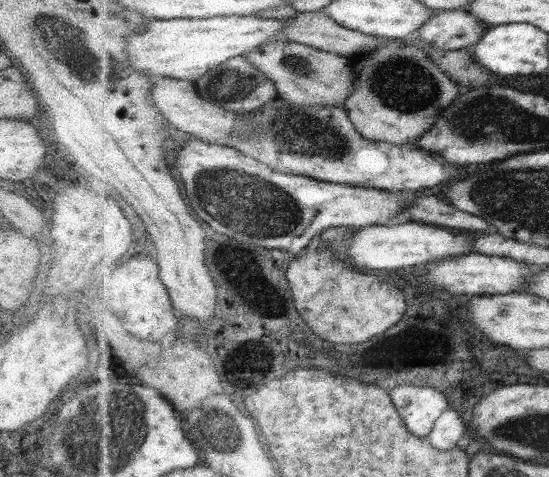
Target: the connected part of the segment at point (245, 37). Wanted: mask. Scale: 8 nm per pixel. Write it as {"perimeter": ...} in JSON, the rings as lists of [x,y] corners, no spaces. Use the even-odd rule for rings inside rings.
{"perimeter":[[[216,16],[207,19],[153,20],[143,34],[128,40],[129,60],[136,69],[154,77],[173,77],[197,83],[219,65],[246,56],[256,48],[274,42],[286,30],[286,22],[275,18]]]}

